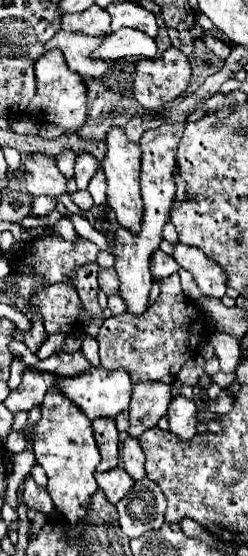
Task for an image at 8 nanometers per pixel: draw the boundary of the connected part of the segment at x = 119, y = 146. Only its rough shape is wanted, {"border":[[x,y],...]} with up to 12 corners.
{"border":[[107,131],[101,169],[107,205],[121,227],[139,231],[139,145]]}

